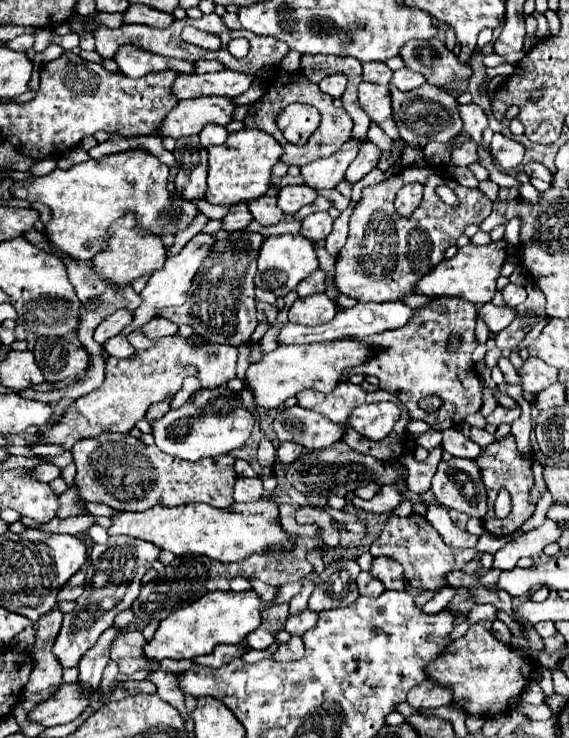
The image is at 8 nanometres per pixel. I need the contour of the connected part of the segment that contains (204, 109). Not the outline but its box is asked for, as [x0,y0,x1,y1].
[161,96,237,136]

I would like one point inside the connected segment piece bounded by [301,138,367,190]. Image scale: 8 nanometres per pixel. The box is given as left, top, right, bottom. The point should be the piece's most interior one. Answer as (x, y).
(326, 173)

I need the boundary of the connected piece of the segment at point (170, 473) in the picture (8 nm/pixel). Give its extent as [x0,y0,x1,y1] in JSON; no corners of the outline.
[71,432,237,512]

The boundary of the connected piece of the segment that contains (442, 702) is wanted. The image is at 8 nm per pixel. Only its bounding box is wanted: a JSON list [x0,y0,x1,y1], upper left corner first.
[407,680,453,710]

